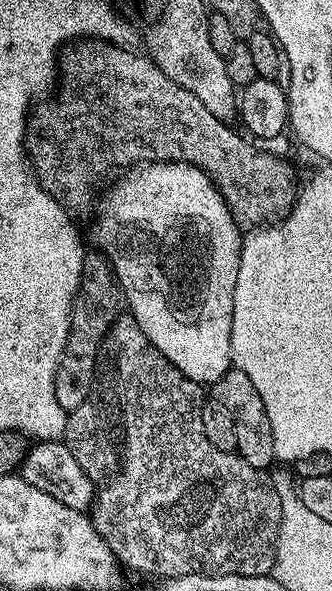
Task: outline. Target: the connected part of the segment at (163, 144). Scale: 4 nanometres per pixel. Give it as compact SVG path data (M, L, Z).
M81 39L60 54L60 81L55 89L57 101L45 99L34 104L25 122L27 160L43 191L60 203L66 213L80 219L92 209L94 212L99 201L97 188L116 169L125 171L150 161L182 161L199 167L213 180L242 231L280 225L293 210L299 192L299 177L297 181L292 167L283 158L256 149L253 146L256 144L240 132L237 134L232 124L215 119L215 115L211 115L211 111L207 111L191 91L179 87L175 79L167 79L152 57L136 57L129 51L107 41Z

